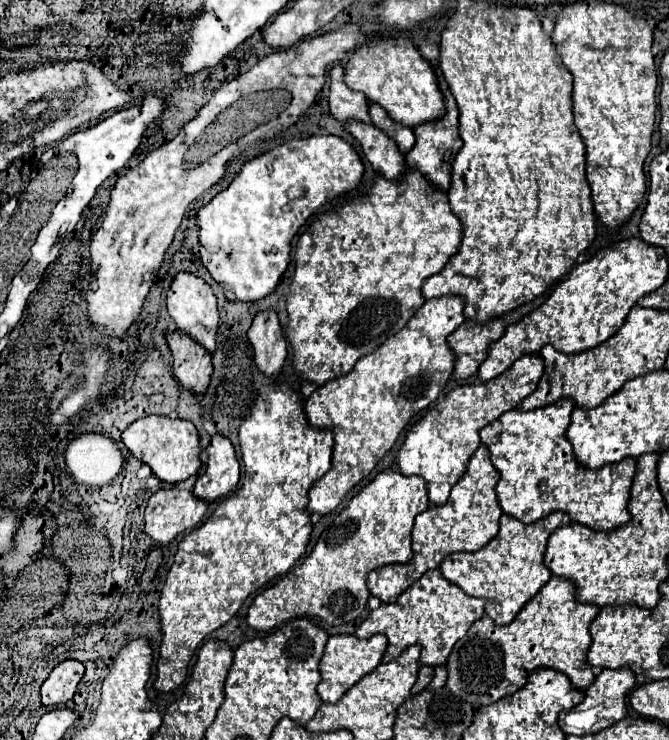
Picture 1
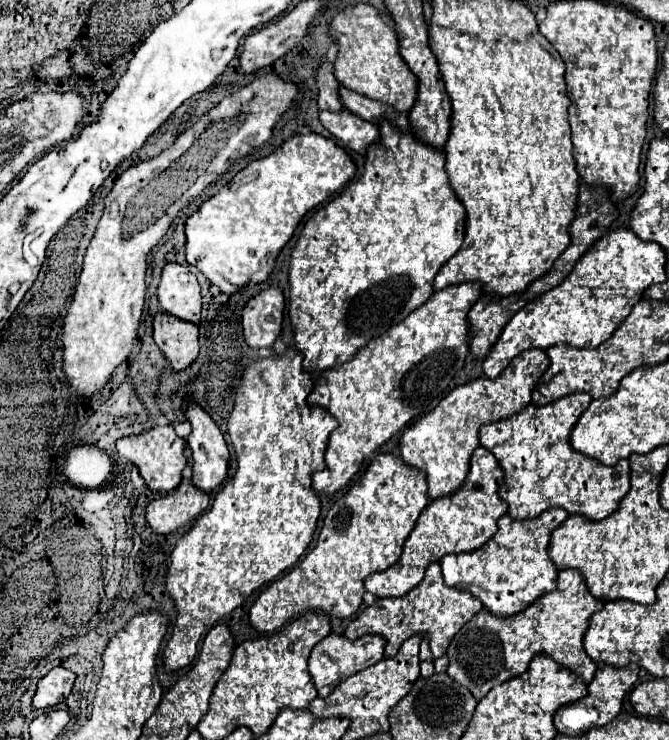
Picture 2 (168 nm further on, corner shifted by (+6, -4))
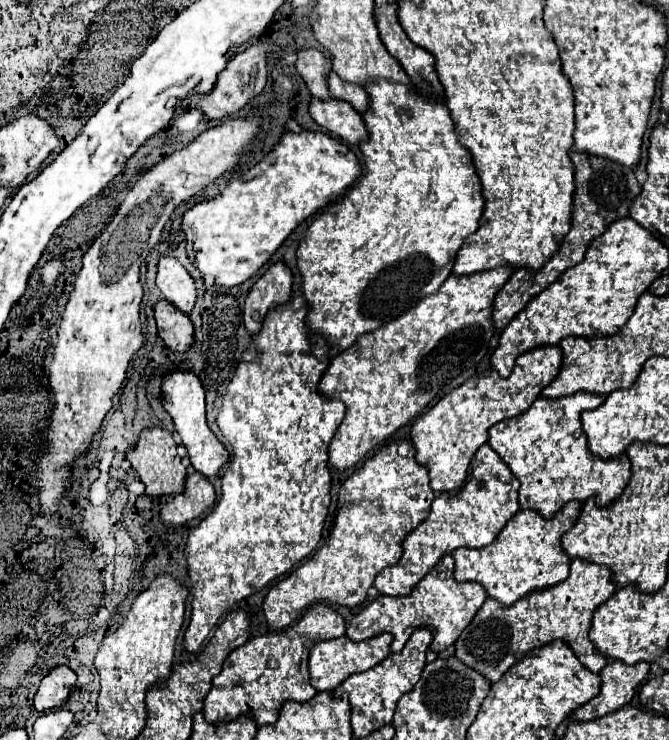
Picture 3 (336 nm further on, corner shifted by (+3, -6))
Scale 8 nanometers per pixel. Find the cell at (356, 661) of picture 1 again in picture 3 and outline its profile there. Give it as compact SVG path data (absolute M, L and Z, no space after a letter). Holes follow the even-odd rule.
M386 632L386 634L374 636L370 640L362 640L362 642L352 642L348 636L340 636L338 640L324 640L324 642L314 644L310 650L310 662L308 662L312 686L318 692L334 690L350 674L364 672L364 670L380 664L390 654L390 642L392 642L392 634Z

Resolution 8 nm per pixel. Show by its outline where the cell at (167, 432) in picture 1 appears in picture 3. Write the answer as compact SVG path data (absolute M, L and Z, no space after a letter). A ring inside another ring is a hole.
M146 428L142 430L136 446L128 452L128 462L138 472L140 480L146 484L148 496L164 496L164 494L178 494L184 492L184 480L186 480L186 468L180 462L180 456L176 454L176 442L172 434L164 428Z

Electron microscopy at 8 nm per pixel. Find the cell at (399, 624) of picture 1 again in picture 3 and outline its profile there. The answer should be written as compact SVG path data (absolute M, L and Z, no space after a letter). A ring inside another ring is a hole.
M450 554L442 556L436 566L414 586L408 596L378 596L372 604L362 608L348 624L346 636L350 640L368 640L382 632L390 632L394 636L392 652L400 652L414 630L428 628L434 636L432 650L442 652L450 644L454 644L464 630L466 624L472 622L474 614L486 600L486 590L478 582L456 582L452 576L454 558Z

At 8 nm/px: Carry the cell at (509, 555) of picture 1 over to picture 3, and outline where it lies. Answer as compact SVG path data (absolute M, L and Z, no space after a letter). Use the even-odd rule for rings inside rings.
M572 500L550 520L540 518L536 510L520 510L486 548L456 548L452 552L456 560L454 578L460 582L480 582L486 586L488 596L496 598L504 606L514 604L532 590L548 588L566 580L570 570L570 556L562 550L560 538L576 524L580 508L582 502Z

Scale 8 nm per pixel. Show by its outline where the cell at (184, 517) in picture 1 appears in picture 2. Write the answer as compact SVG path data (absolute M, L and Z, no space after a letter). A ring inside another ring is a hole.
M181 482L171 494L153 500L147 506L147 522L155 534L171 534L173 530L193 522L209 506L209 496L191 482Z

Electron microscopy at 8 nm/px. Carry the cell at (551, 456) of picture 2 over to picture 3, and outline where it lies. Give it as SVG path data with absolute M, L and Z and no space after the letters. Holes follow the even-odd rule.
M578 392L562 398L536 398L536 402L520 416L502 420L490 428L488 444L506 462L512 474L520 480L520 506L536 510L544 518L552 518L570 500L596 498L596 504L614 502L630 480L630 460L626 454L616 458L592 456L588 438L582 430L580 414L594 410L604 402L604 396Z

